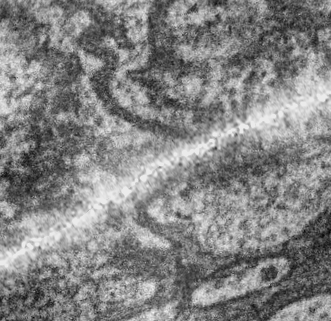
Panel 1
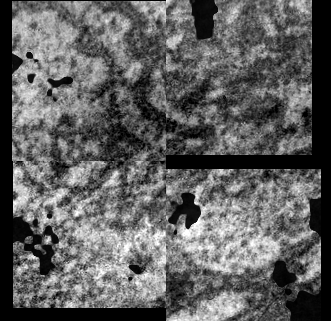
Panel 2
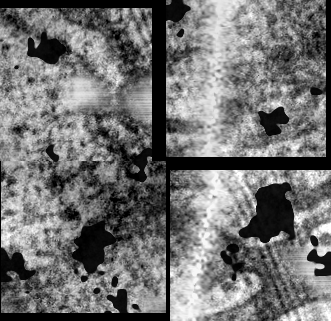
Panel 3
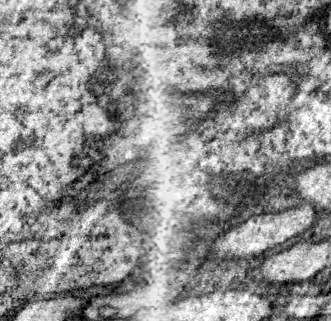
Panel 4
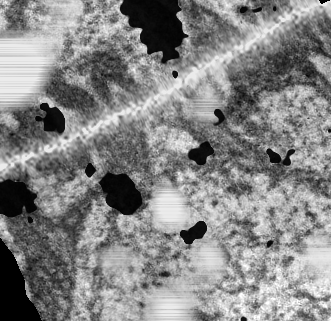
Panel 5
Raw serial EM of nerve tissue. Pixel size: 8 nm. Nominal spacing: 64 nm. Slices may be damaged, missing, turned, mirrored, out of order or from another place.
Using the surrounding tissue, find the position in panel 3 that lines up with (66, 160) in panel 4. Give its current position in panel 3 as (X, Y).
(107, 184)

